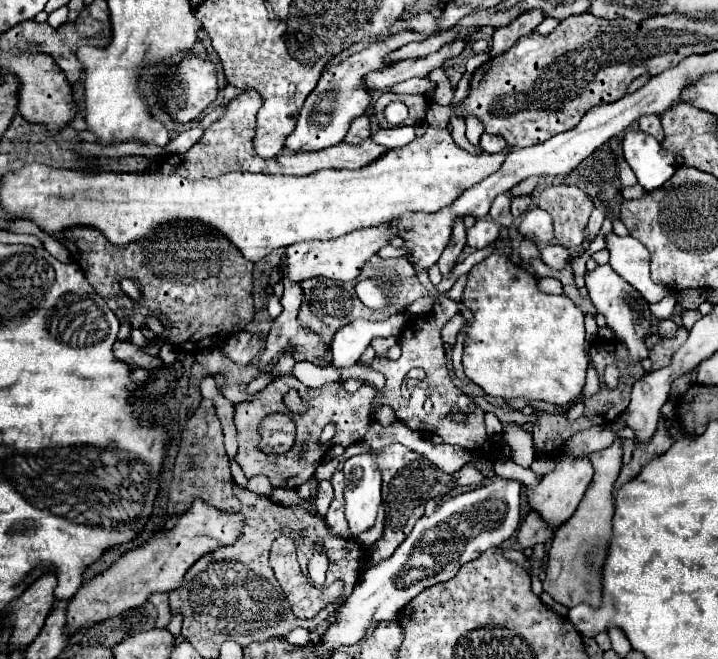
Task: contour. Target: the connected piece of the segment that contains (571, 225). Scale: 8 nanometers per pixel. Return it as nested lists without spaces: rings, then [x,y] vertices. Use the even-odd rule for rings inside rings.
[[[555,185],[541,193],[541,209],[551,213],[555,239],[567,249],[583,243],[583,229],[593,211],[593,201],[577,185]]]

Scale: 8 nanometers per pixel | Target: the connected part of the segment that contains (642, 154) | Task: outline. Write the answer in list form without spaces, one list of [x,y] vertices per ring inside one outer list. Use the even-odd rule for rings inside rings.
[[[641,131],[625,135],[623,157],[645,191],[659,189],[675,173],[675,157],[655,137]]]

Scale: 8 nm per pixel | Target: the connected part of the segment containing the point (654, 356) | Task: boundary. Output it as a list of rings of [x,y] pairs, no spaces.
[[[681,327],[677,331],[677,337],[675,339],[661,339],[661,345],[659,345],[659,341],[655,343],[655,347],[649,353],[649,359],[653,361],[653,371],[663,369],[665,365],[671,363],[671,357],[675,355],[675,351],[687,341],[687,333],[689,331],[685,327]]]

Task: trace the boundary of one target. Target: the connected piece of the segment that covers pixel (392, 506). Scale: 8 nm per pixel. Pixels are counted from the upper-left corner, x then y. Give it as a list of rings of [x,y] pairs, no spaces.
[[[395,443],[395,445],[381,449],[375,455],[375,459],[377,459],[377,465],[379,465],[381,475],[383,475],[385,533],[373,547],[369,547],[369,555],[365,557],[365,565],[363,565],[365,569],[389,559],[395,553],[395,549],[401,545],[401,541],[405,541],[405,537],[411,533],[417,519],[423,517],[427,501],[441,495],[447,489],[447,485],[451,483],[451,475],[443,473],[437,465],[433,465],[431,461],[427,461],[425,457],[417,455],[415,451],[407,449],[401,443]]]

